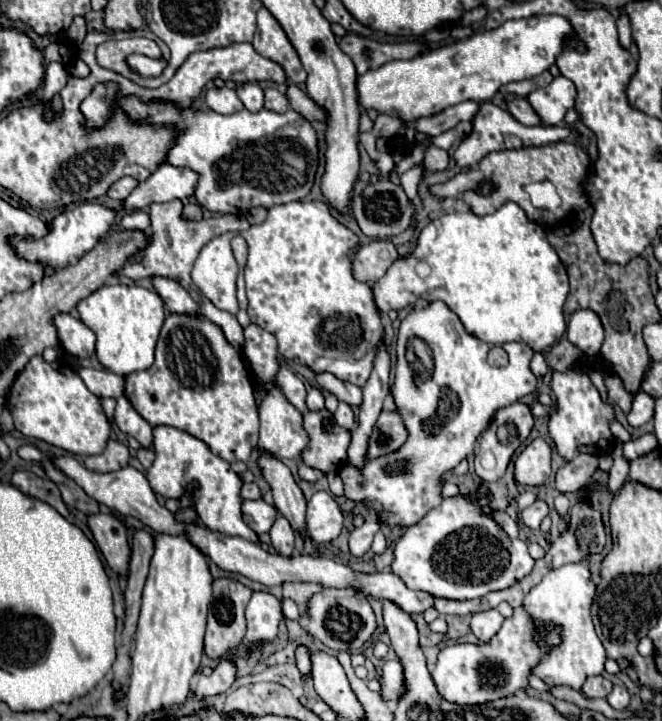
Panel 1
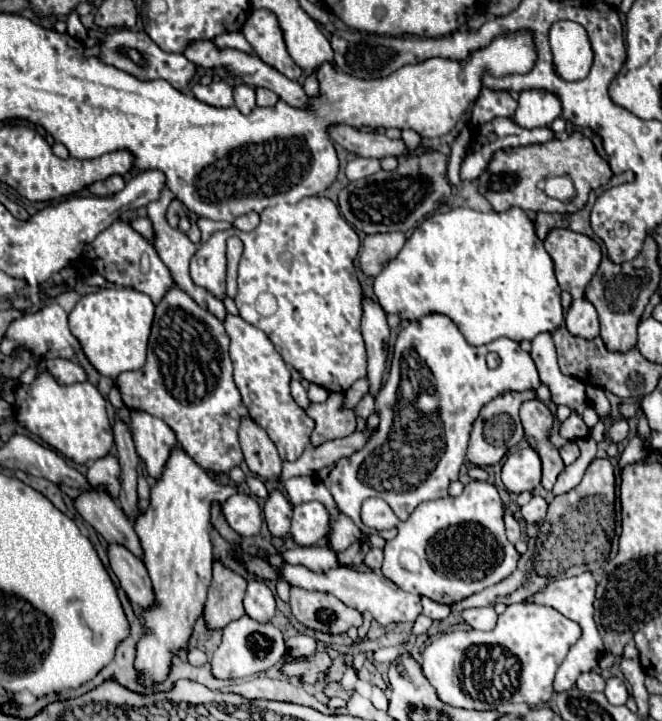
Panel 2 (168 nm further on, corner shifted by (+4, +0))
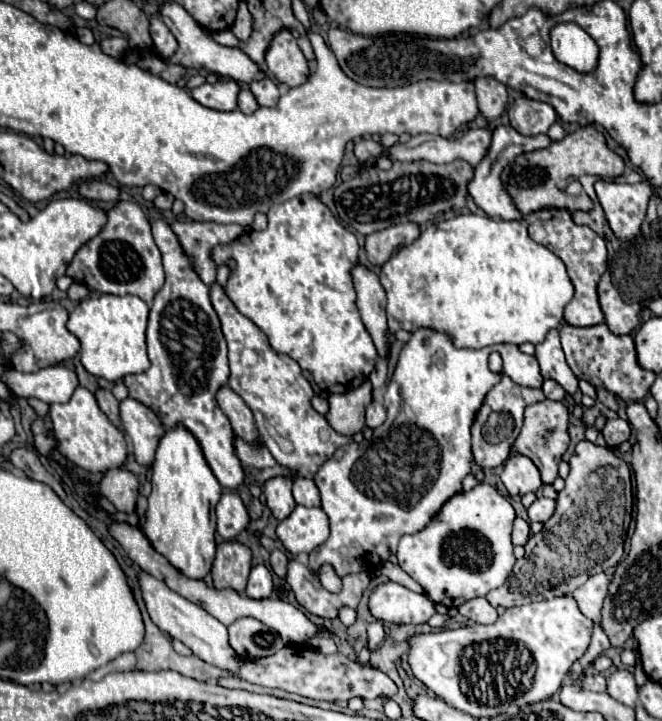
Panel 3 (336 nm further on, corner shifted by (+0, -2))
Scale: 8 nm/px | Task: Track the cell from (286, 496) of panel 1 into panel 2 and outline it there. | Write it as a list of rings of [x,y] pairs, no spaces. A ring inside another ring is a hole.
[[[243,419],[239,427],[239,443],[245,455],[245,463],[257,477],[265,481],[279,481],[279,473],[283,469],[283,461],[269,439],[269,435],[253,421]]]

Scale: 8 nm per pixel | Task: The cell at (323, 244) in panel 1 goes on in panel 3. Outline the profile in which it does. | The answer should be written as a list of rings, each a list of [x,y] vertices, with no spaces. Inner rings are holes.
[[[299,195],[295,199],[289,199],[281,205],[275,205],[271,207],[271,211],[267,211],[267,229],[265,231],[245,231],[239,239],[233,241],[233,261],[235,261],[235,269],[233,273],[229,275],[227,279],[227,285],[225,285],[225,291],[227,291],[227,297],[235,303],[235,307],[245,315],[249,317],[269,339],[271,347],[277,351],[277,353],[285,353],[289,357],[293,357],[301,369],[305,371],[311,371],[315,383],[327,391],[327,393],[345,393],[345,391],[351,391],[355,387],[359,387],[367,377],[369,373],[373,371],[375,367],[375,361],[377,361],[377,351],[375,351],[375,345],[373,345],[373,339],[369,335],[369,331],[365,329],[365,325],[361,323],[361,317],[359,317],[359,311],[357,311],[357,305],[355,305],[355,289],[353,289],[353,281],[351,281],[351,267],[357,263],[357,253],[359,253],[359,245],[357,245],[357,239],[351,231],[347,231],[329,211],[329,207],[325,203],[321,203],[315,195]]]

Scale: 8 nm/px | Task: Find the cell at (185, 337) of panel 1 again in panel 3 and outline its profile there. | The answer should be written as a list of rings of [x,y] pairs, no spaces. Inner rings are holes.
[[[165,219],[153,223],[153,239],[163,255],[165,285],[155,295],[147,323],[147,353],[151,367],[145,373],[127,375],[123,381],[129,397],[141,401],[167,425],[185,425],[199,441],[205,459],[221,487],[239,489],[245,483],[241,463],[233,449],[233,429],[221,413],[215,393],[227,383],[227,343],[217,313],[209,301],[209,287],[199,279],[193,261],[185,255],[177,235]]]

